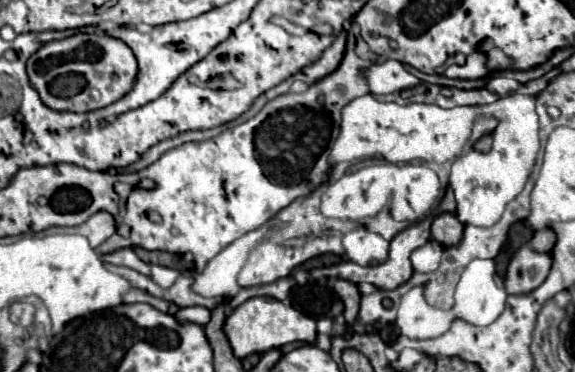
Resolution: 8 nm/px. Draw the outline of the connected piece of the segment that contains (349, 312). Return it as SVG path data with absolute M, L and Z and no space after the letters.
M338 279L334 283L334 289L338 293L338 297L344 301L344 319L346 319L346 325L352 327L358 319L358 309L360 309L360 291L358 287L352 283L352 281L344 281L344 279Z

